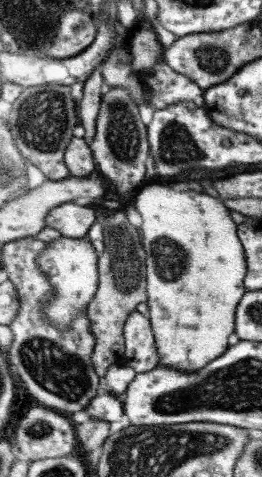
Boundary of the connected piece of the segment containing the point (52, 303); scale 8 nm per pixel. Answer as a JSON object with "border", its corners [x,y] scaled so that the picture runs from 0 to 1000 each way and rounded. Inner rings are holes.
{"border":[[[240,495],[176,509],[168,530],[134,539],[137,558],[176,574],[202,616],[156,639],[156,656],[210,690],[248,694],[294,656],[332,646],[370,604],[370,535],[336,501],[271,501]]]}

